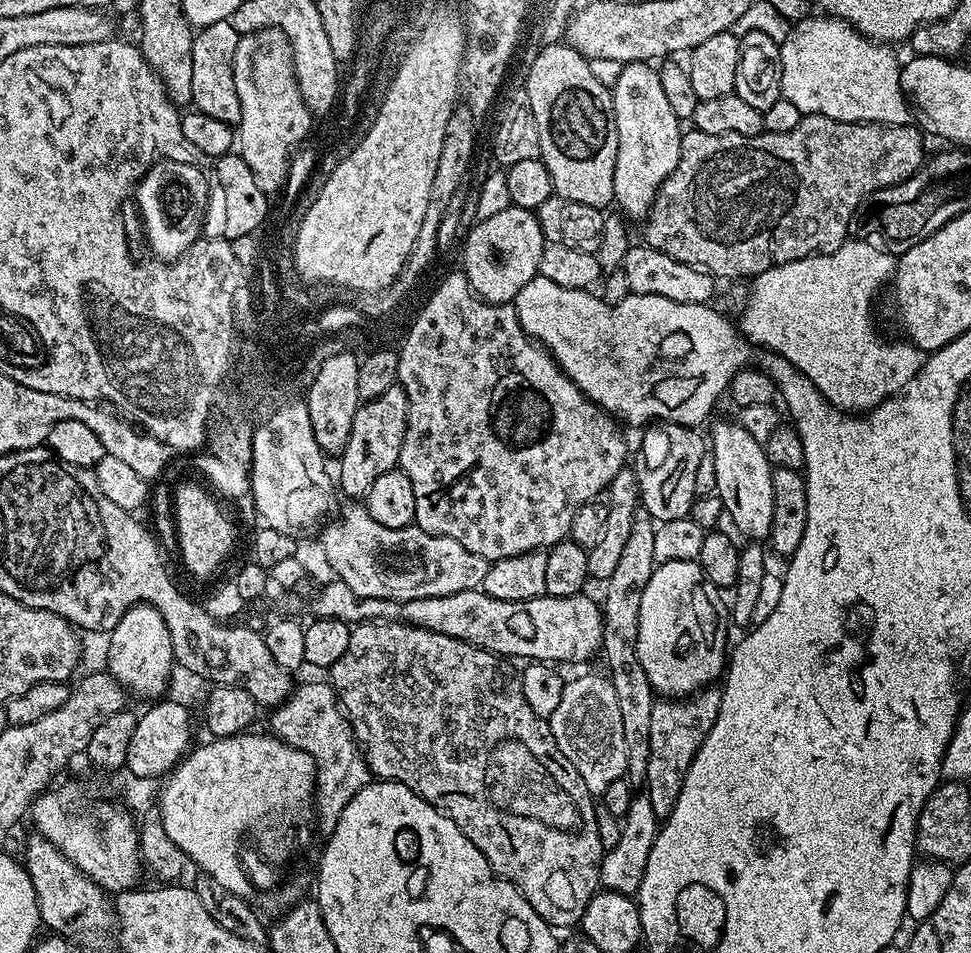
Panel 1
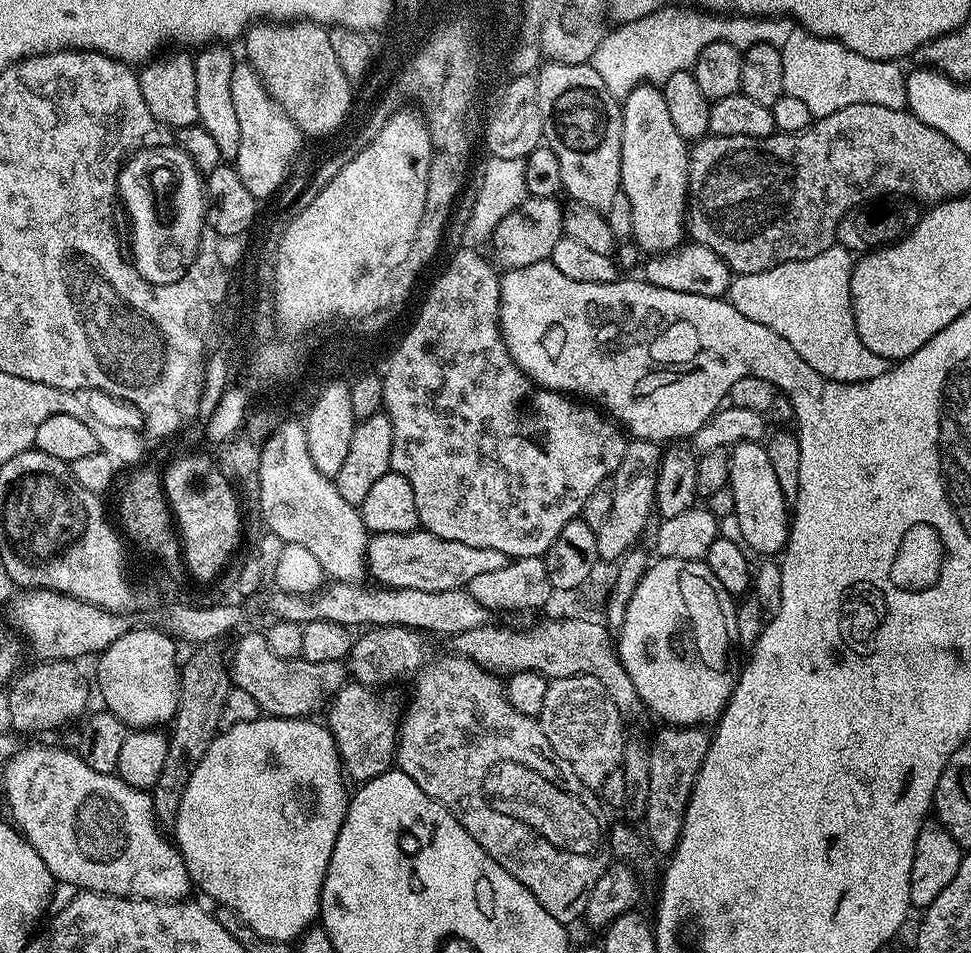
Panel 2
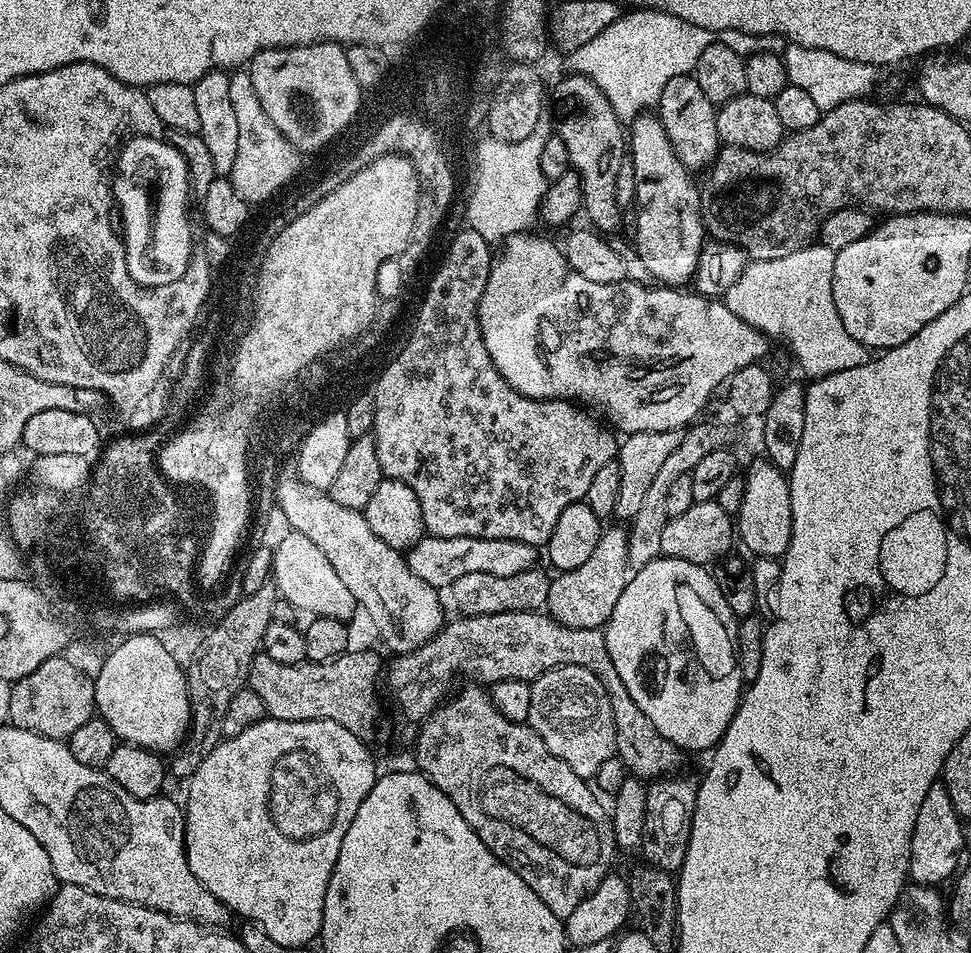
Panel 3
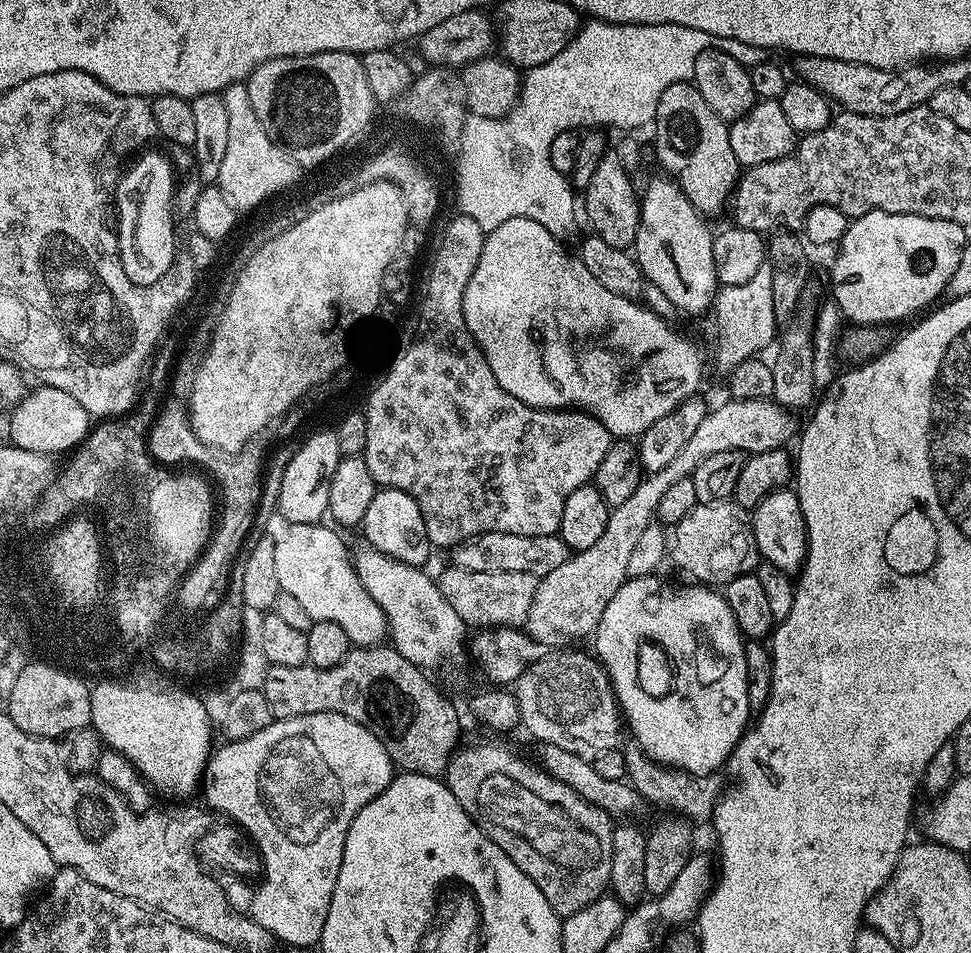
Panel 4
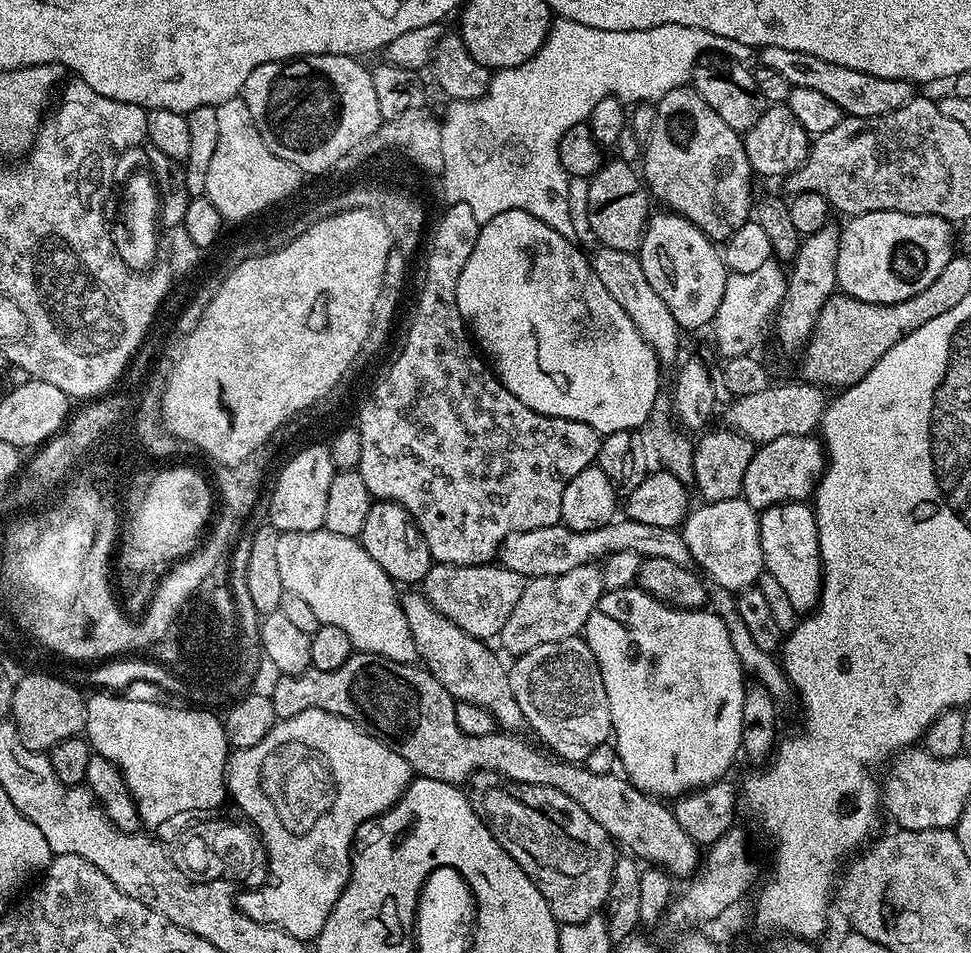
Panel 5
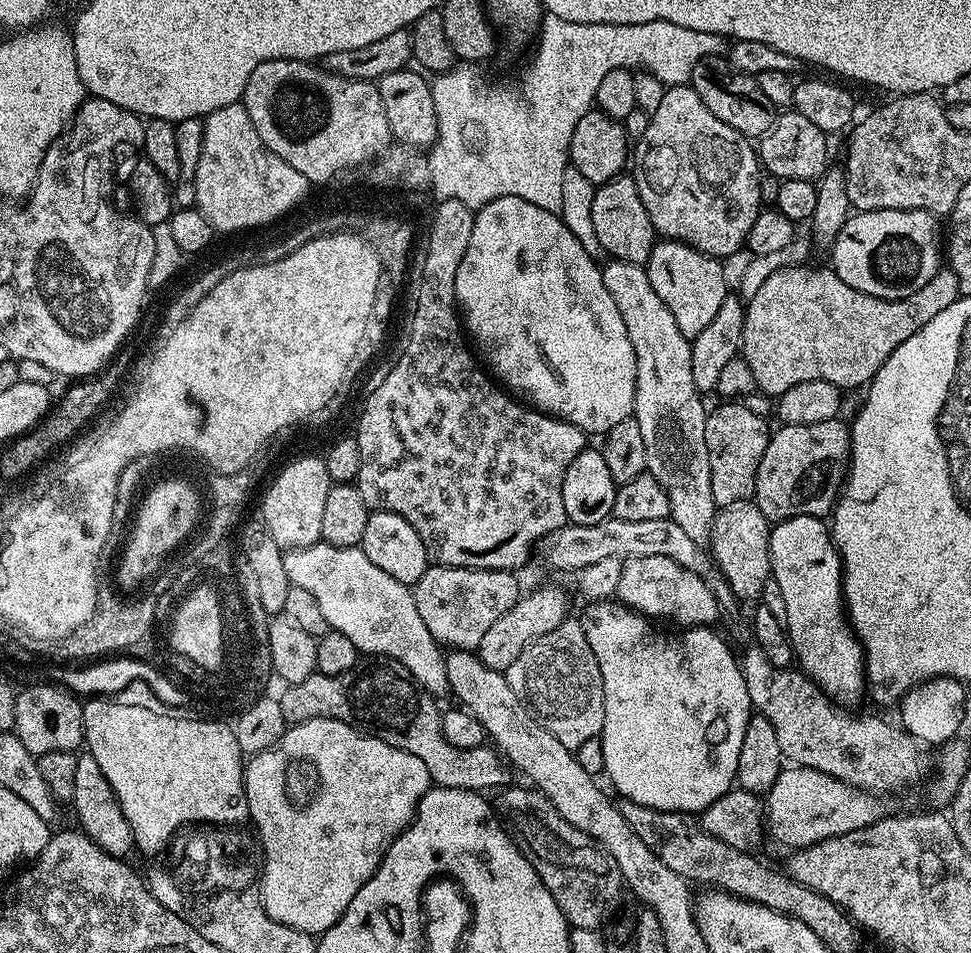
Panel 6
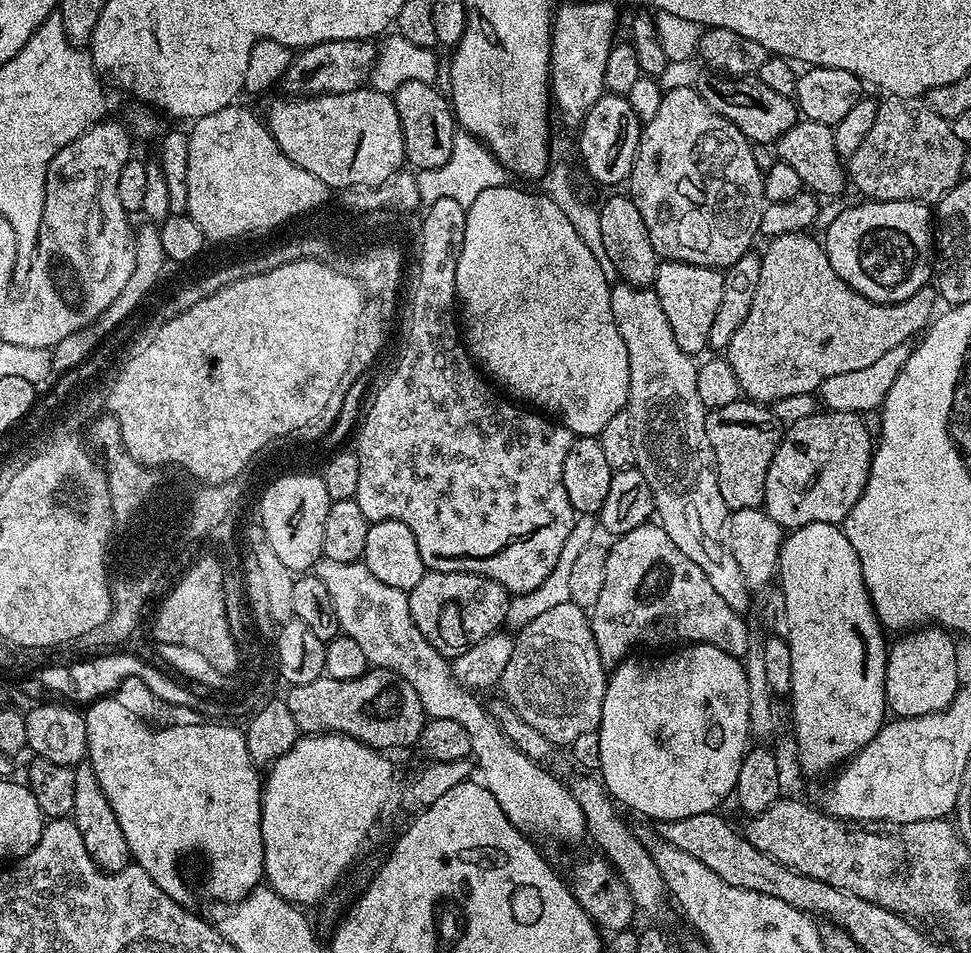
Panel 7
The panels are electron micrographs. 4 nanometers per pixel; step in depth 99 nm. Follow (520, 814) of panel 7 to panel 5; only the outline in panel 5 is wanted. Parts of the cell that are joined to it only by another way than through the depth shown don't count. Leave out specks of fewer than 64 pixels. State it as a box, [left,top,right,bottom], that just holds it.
[277,529,419,664]

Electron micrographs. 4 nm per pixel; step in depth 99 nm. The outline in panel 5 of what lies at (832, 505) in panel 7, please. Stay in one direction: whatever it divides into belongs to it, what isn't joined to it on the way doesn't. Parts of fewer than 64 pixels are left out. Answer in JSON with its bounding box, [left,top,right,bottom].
[742,435,825,510]

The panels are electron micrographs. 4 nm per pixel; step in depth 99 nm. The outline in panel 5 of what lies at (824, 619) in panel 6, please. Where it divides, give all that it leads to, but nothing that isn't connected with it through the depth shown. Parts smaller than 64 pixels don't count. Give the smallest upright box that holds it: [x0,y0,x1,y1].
[759,502,822,614]

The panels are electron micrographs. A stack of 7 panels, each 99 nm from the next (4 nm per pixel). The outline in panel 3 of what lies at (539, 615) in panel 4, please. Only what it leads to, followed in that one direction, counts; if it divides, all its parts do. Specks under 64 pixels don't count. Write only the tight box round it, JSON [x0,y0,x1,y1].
[546,527,630,629]

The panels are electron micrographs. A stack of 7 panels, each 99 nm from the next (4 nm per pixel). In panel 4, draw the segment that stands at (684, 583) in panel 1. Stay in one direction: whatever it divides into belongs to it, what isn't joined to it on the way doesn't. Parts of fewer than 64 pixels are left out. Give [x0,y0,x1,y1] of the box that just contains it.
[594,574,750,776]

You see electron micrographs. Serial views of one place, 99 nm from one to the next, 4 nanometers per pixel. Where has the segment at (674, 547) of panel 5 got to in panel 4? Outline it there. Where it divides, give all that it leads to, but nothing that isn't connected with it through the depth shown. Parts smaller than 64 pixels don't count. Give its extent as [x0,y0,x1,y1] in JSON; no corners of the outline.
[451,532,570,578]

